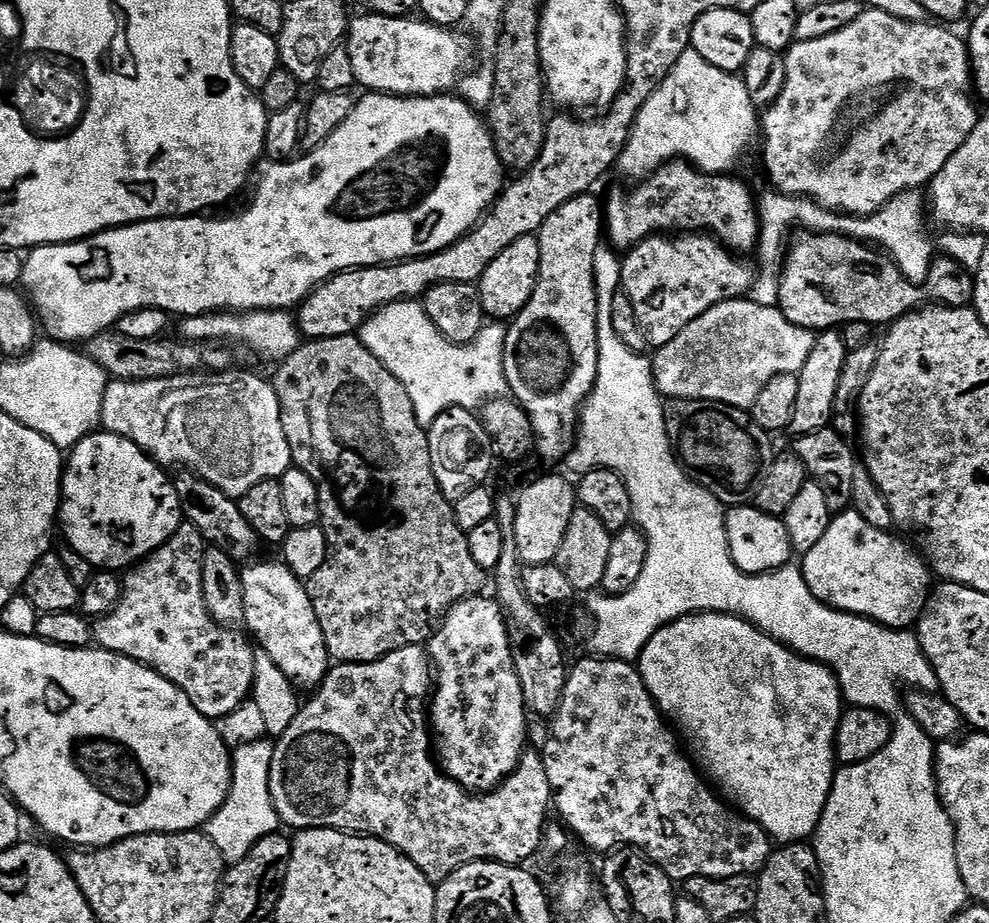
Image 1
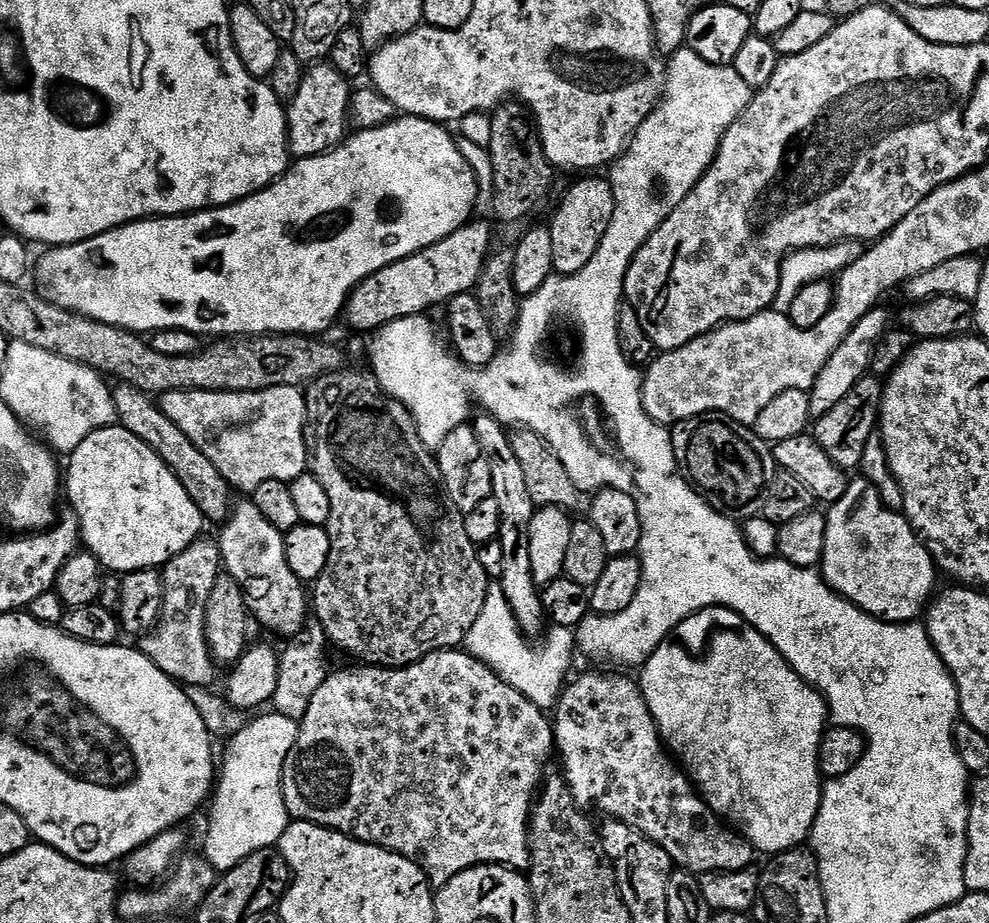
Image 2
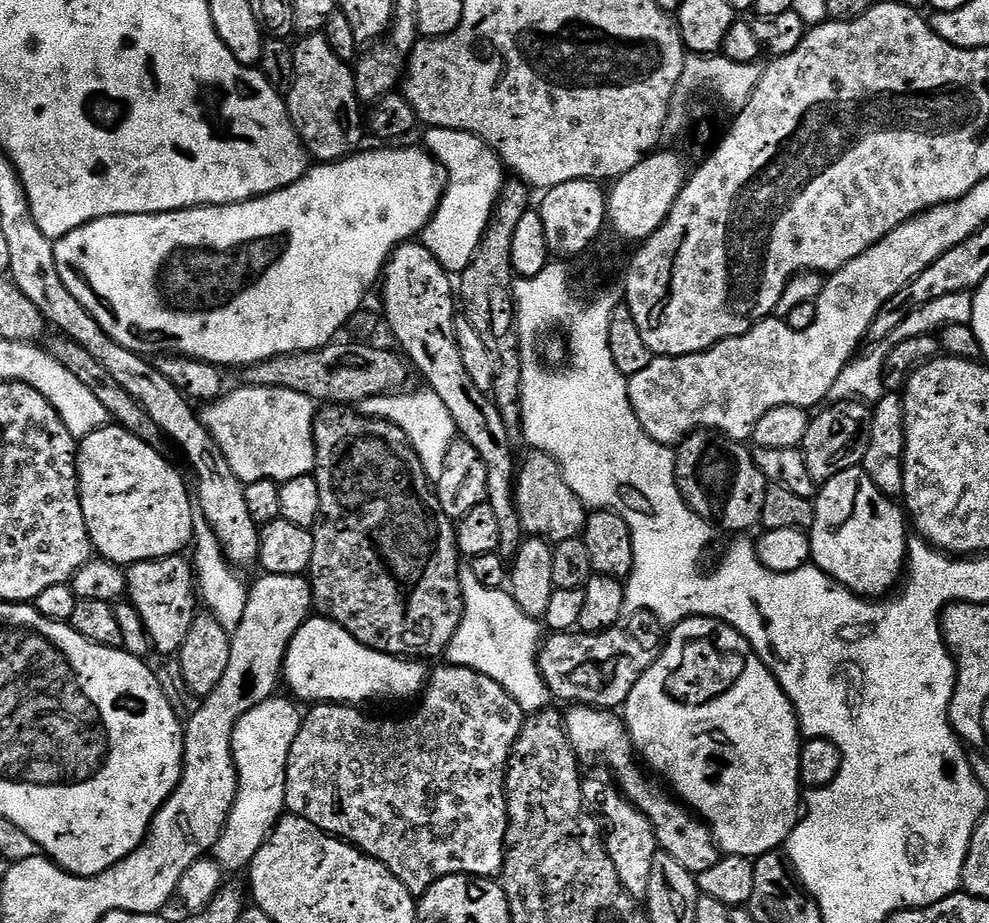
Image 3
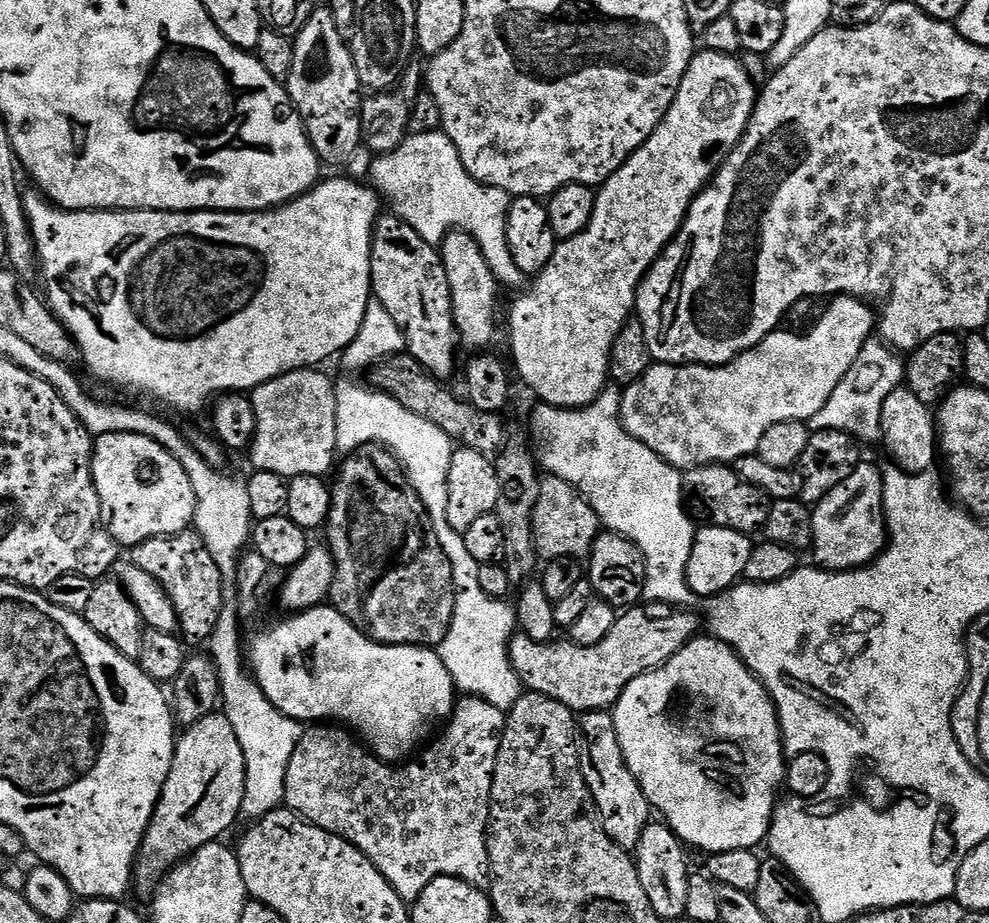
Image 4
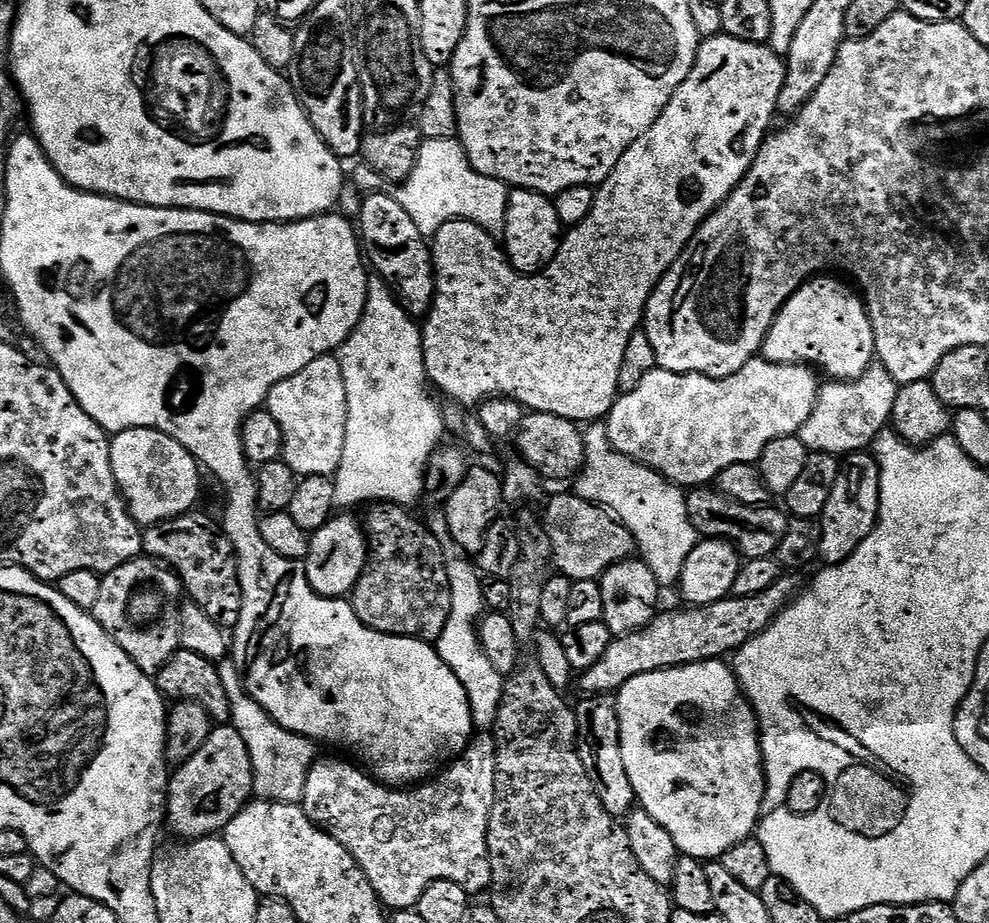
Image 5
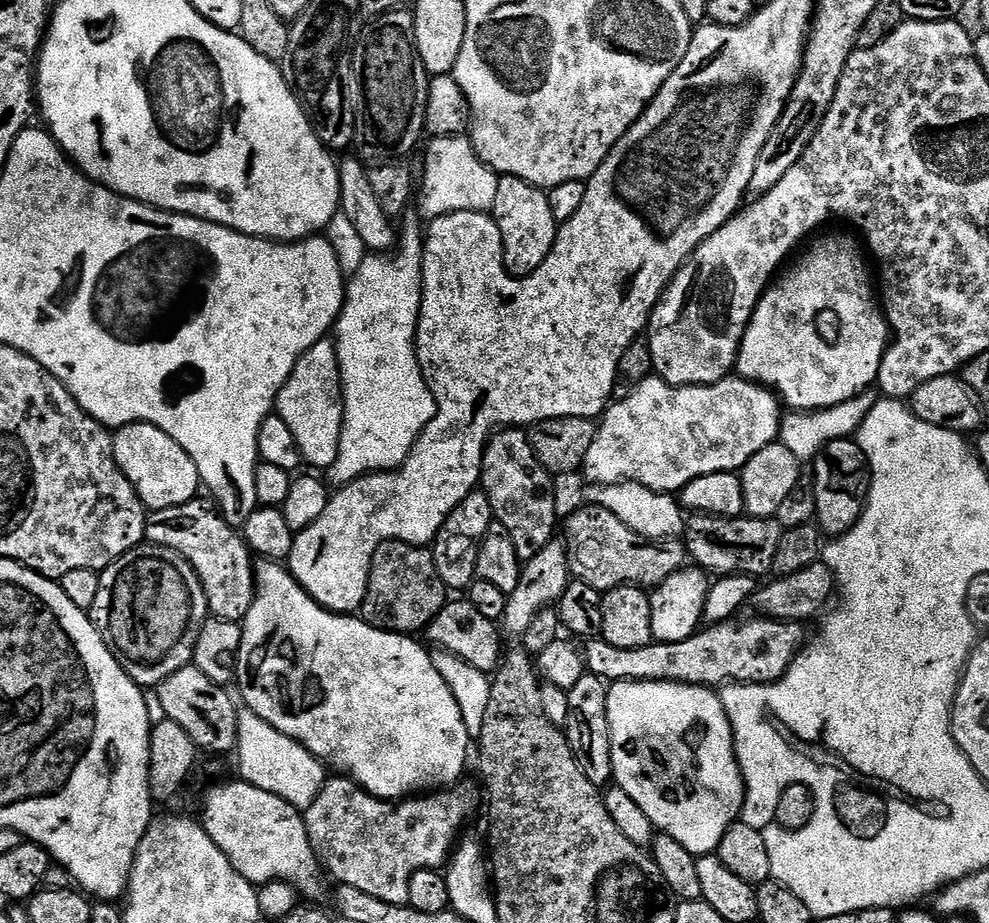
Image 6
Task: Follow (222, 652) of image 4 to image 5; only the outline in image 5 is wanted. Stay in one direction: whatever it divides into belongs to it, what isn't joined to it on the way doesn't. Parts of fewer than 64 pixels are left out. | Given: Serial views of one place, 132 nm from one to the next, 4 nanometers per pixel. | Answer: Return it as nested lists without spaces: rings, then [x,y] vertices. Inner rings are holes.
[[[259,710],[251,711],[238,713],[234,724],[240,735],[243,736],[252,757],[253,793],[257,797],[273,802],[283,801],[287,797],[284,795],[295,784],[297,787],[297,777],[302,772],[302,767],[300,768],[300,751],[306,747],[306,741],[303,736],[295,736],[293,732],[287,732],[285,728],[274,723],[265,712]]]

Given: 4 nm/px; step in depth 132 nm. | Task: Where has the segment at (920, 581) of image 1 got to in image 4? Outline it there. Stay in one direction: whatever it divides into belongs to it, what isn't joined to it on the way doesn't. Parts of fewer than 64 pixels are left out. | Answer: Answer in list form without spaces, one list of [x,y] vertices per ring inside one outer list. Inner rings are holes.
[[[862,462],[846,478],[846,482],[838,482],[826,498],[812,508],[814,522],[814,538],[810,549],[811,555],[816,555],[815,563],[825,570],[833,572],[850,572],[853,568],[865,567],[884,551],[888,543],[888,517],[884,511],[884,478],[881,469],[868,462]]]

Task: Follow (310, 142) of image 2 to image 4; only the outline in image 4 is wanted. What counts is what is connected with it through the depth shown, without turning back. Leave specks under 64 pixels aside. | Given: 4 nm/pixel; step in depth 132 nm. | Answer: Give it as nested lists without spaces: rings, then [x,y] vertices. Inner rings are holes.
[[[328,6],[317,7],[294,38],[294,66],[290,66],[286,87],[312,149],[325,165],[344,164],[356,151],[361,151],[362,85],[350,44],[338,34],[334,14]]]

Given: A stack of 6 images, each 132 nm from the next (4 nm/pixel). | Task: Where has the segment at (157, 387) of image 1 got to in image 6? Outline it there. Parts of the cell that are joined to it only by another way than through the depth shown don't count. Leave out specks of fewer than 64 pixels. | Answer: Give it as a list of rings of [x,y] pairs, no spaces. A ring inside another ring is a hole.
[[[325,338],[294,366],[292,377],[276,395],[275,411],[290,426],[303,463],[313,464],[316,470],[327,470],[338,455],[339,436],[342,434],[344,416],[344,389],[341,388],[339,358],[335,343]]]

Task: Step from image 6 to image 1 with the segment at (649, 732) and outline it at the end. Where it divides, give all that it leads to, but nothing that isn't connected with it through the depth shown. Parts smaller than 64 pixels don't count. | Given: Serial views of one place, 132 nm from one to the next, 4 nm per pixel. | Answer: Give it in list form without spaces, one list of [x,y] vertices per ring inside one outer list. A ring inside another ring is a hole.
[[[694,612],[690,616],[683,616],[680,620],[675,620],[673,624],[667,624],[665,628],[658,629],[650,638],[650,642],[646,642],[646,646],[641,650],[638,667],[640,677],[644,679],[650,690],[652,701],[675,725],[686,744],[686,739],[688,739],[687,747],[690,749],[699,771],[743,815],[747,816],[749,820],[753,820],[758,826],[762,826],[762,830],[766,830],[773,841],[779,842],[781,845],[804,842],[815,837],[816,827],[826,810],[828,795],[836,780],[838,771],[836,731],[840,725],[840,718],[846,711],[846,701],[840,694],[840,684],[836,681],[836,675],[830,668],[816,660],[808,660],[806,657],[800,656],[785,644],[780,644],[773,636],[766,635],[761,628],[757,628],[748,620],[743,620],[740,616],[729,616],[727,612]]]

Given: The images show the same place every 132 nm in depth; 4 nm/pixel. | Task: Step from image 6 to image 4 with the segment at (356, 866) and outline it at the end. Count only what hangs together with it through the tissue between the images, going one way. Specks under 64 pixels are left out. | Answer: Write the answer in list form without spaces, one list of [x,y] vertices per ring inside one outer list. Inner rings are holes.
[[[465,695],[457,699],[452,715],[439,735],[415,759],[399,766],[373,756],[351,731],[343,727],[309,727],[312,729],[301,735],[284,775],[284,804],[314,826],[349,840],[361,854],[370,858],[386,882],[390,882],[406,902],[415,902],[426,886],[439,876],[457,876],[468,884],[487,885],[490,880],[488,810],[492,806],[492,776],[496,773],[505,723],[505,709],[477,696]]]

